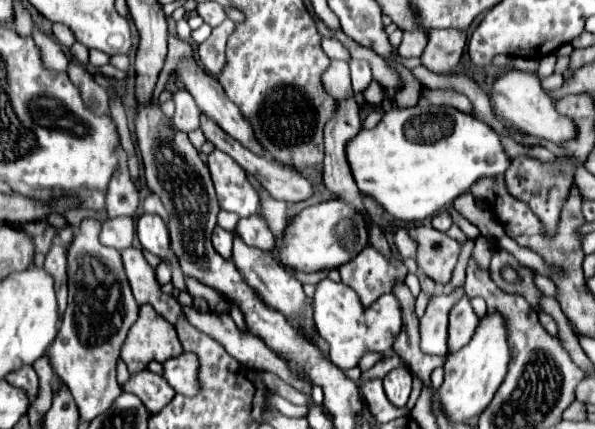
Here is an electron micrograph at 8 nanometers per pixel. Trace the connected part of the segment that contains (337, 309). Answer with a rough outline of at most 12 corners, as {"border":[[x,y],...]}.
{"border":[[324,279],[316,329],[338,367],[392,351],[402,305],[382,295],[362,307],[348,285]]}

